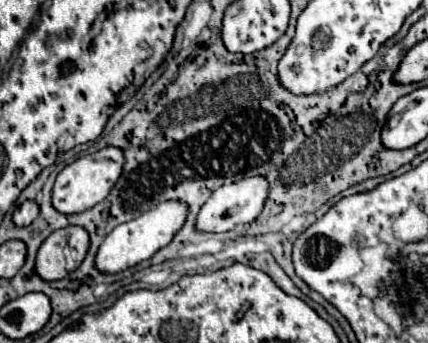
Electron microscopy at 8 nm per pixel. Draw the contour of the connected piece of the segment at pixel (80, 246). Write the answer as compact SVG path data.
M65 227L51 233L37 251L35 273L43 281L59 281L69 275L69 265L81 265L87 253L87 231Z

